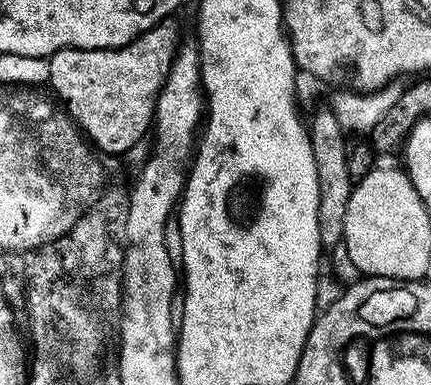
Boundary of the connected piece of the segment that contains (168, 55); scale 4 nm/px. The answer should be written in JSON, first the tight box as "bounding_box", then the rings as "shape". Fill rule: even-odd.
{"bounding_box":[47,18,181,157],"shape":[[[168,18],[162,24],[155,24],[123,48],[62,48],[47,60],[49,88],[63,99],[62,107],[96,149],[99,147],[111,156],[122,157],[131,147],[143,142],[152,131],[155,104],[181,47],[179,28],[175,22]]]}

